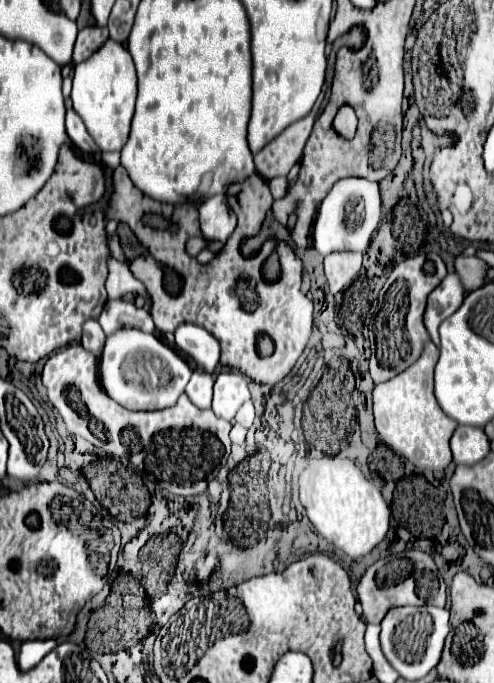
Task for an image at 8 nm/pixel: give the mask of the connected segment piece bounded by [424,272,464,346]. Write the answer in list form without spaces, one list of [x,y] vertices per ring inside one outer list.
[[[456,272],[448,274],[442,284],[430,292],[430,298],[426,302],[426,314],[424,314],[424,326],[430,334],[430,340],[438,346],[438,326],[442,320],[452,316],[460,304],[464,302],[464,288],[460,284],[460,278]]]

